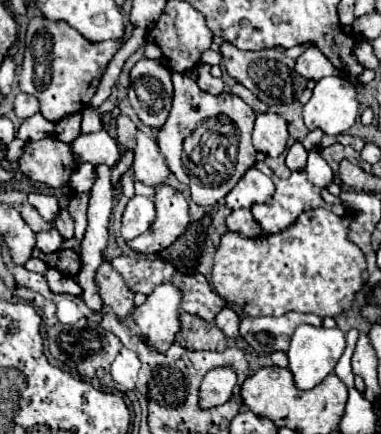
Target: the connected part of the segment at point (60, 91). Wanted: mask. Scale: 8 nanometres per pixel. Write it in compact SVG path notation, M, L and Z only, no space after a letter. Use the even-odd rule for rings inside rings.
M33 18L27 26L25 36L25 56L23 66L19 72L19 88L27 94L39 98L41 114L51 120L59 122L61 118L83 112L107 68L109 60L121 48L121 42L107 40L107 42L89 42L83 38L75 28L65 22L53 22L47 18Z

